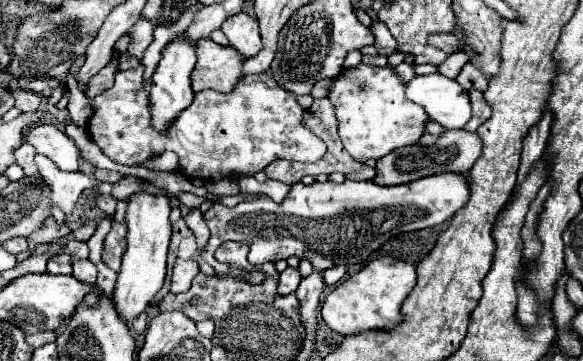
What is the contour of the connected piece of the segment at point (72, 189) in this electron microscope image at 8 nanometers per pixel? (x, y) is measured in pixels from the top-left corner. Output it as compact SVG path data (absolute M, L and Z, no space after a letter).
M35 156L35 162L37 162L39 172L43 174L43 178L47 180L47 184L51 188L51 202L57 204L65 216L69 216L73 212L81 192L97 190L102 194L111 195L113 190L113 183L91 180L89 176L85 176L81 172L65 174L61 170L57 170L57 166L53 166L53 162L49 162L45 156Z

